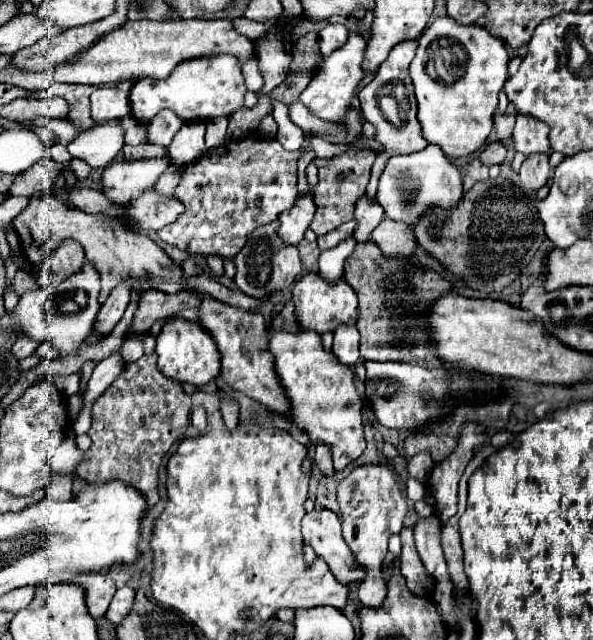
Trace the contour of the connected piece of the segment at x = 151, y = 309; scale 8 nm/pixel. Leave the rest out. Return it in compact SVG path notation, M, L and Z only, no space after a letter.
M147 290L141 296L139 308L133 316L133 332L149 332L153 322L167 320L171 314L201 306L201 298L193 290L179 290L175 294L165 294L161 290Z

